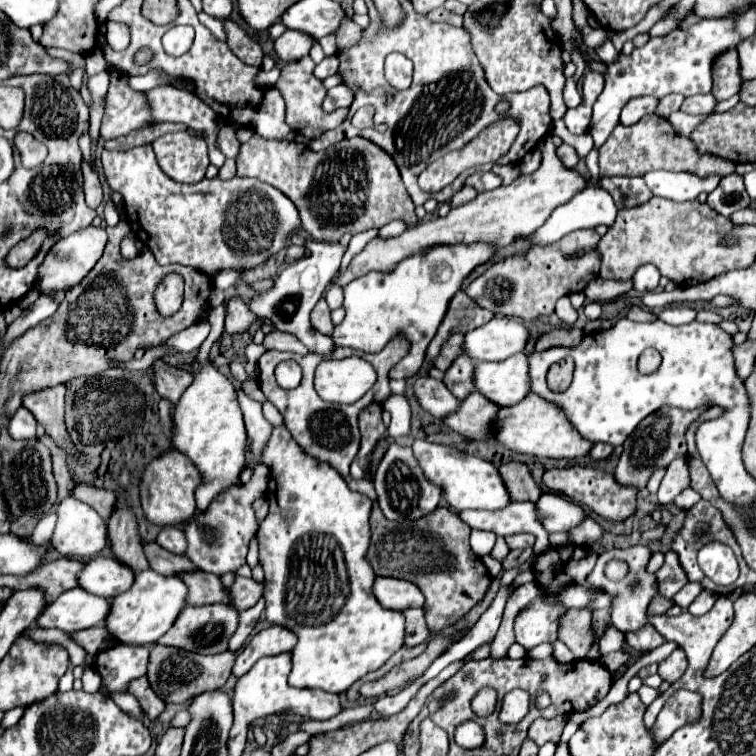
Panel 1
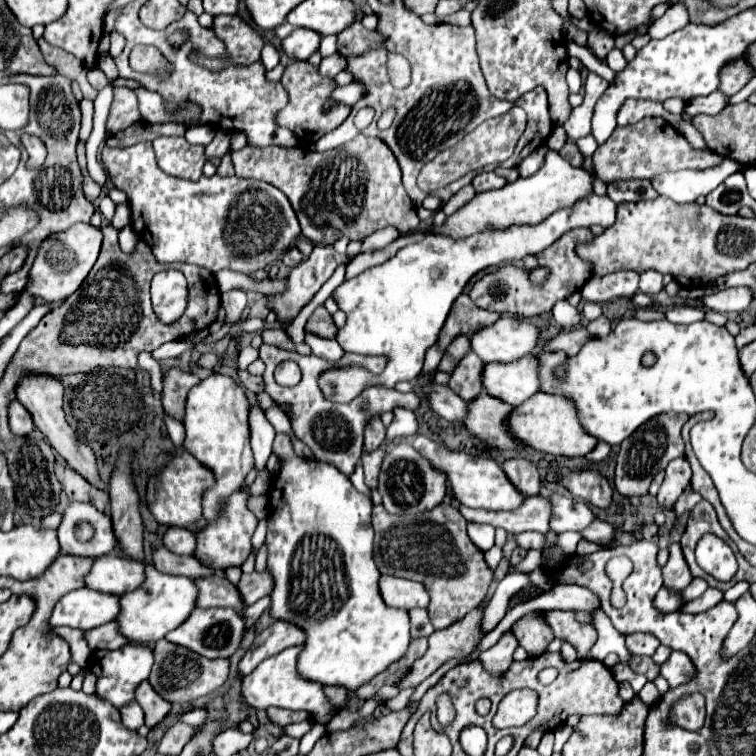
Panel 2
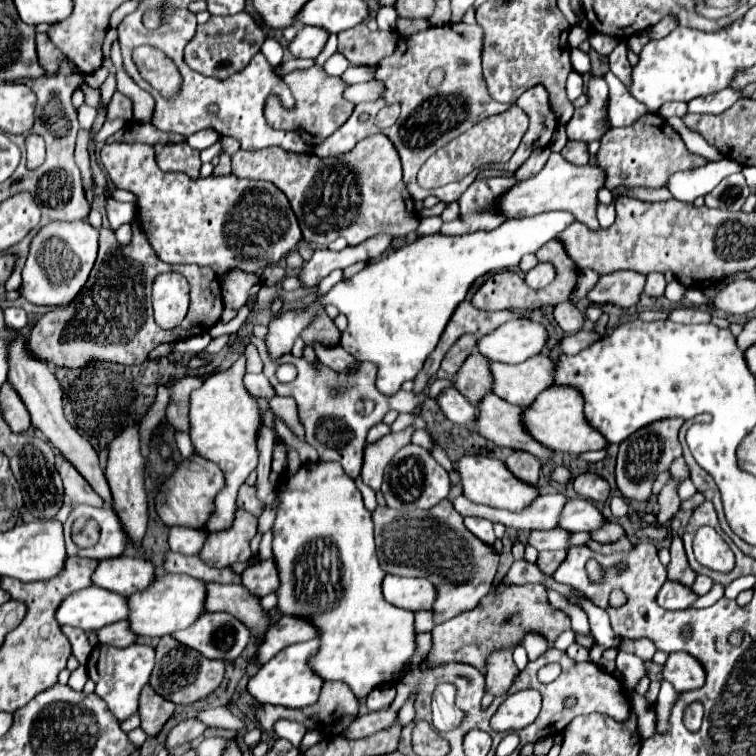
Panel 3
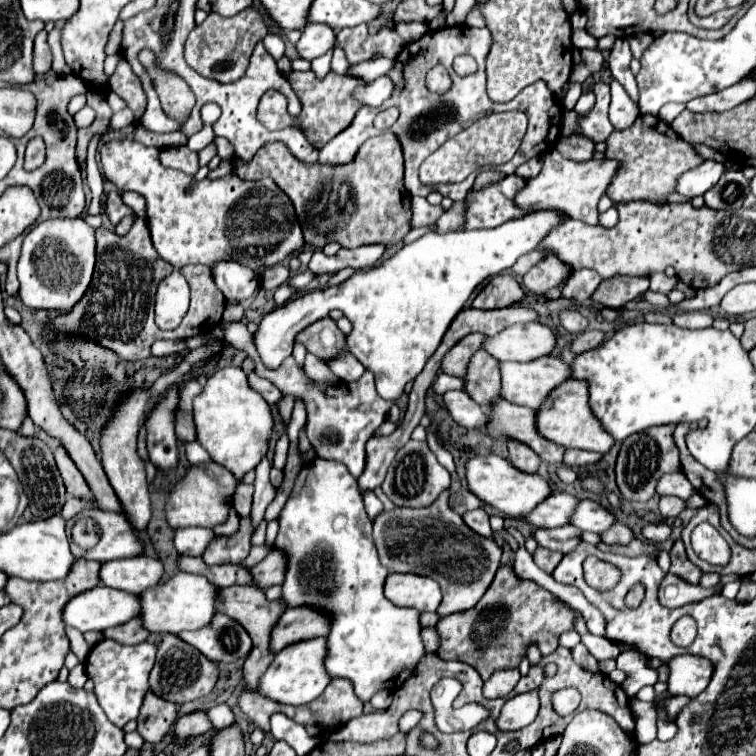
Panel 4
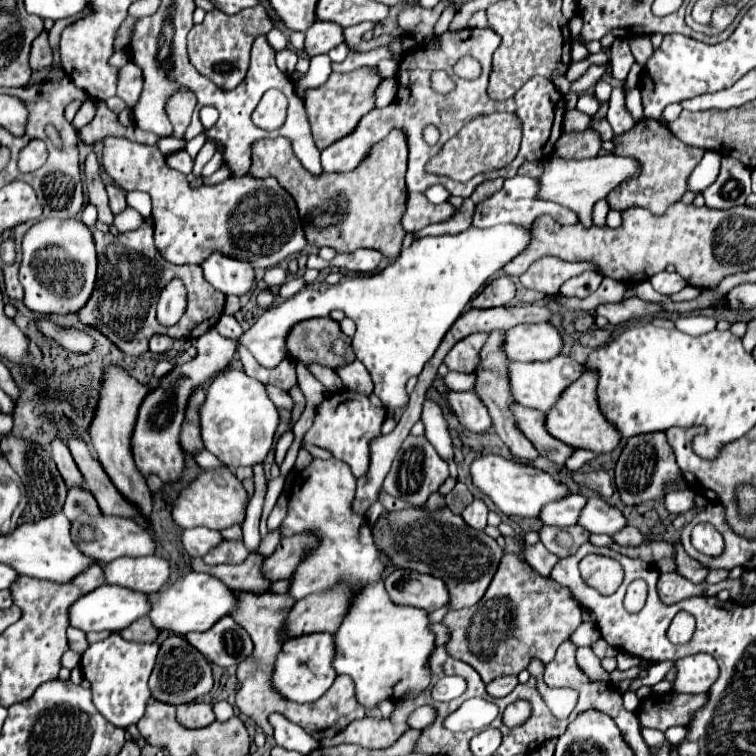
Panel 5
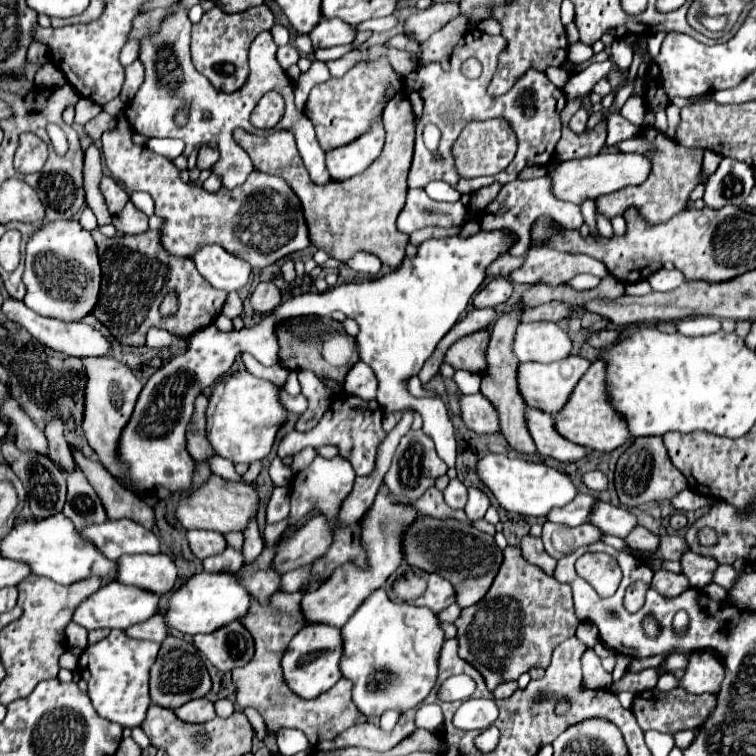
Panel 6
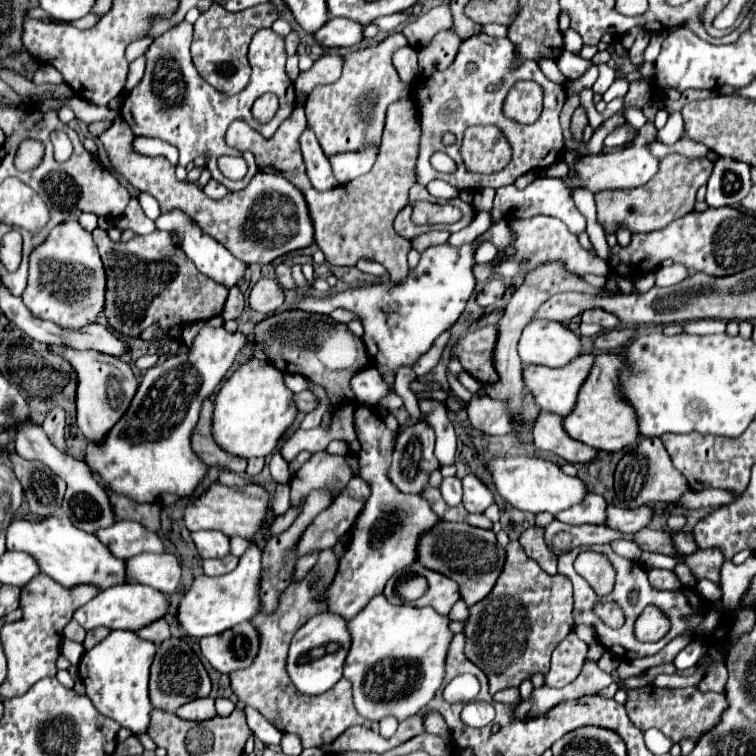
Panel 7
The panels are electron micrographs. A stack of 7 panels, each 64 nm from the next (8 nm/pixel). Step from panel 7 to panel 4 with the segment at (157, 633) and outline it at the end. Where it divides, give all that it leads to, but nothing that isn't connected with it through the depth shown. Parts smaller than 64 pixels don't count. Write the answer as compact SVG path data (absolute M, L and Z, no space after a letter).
M132 618L116 628L104 630L104 638L116 640L118 644L140 644L148 638L148 632L142 628L142 624L138 624L138 618Z

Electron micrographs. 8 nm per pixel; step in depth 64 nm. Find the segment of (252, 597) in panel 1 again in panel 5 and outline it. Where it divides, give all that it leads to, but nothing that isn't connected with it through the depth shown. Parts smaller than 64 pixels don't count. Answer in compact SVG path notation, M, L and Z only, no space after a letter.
M312 536L282 538L282 542L276 548L276 552L272 556L264 558L264 562L262 562L262 576L268 582L288 580L292 576L294 568L298 566L300 552L304 552L306 548L312 548L314 544L316 544L316 540Z

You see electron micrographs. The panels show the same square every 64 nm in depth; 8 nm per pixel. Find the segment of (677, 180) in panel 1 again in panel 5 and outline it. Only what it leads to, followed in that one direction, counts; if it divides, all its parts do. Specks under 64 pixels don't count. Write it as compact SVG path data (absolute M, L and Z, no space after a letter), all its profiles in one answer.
M706 152L702 162L688 176L686 190L694 192L694 194L704 192L710 184L714 184L714 180L718 178L718 172L720 172L720 156L718 156L718 152Z

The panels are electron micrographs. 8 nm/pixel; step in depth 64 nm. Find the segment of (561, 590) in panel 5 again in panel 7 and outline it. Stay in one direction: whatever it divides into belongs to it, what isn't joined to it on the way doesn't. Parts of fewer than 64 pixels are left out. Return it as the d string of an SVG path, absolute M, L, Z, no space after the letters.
M510 542L496 586L468 612L462 630L466 636L464 654L488 676L490 694L496 694L502 688L518 686L536 672L548 672L552 650L574 630L572 584L566 576L546 574L524 554L518 542Z

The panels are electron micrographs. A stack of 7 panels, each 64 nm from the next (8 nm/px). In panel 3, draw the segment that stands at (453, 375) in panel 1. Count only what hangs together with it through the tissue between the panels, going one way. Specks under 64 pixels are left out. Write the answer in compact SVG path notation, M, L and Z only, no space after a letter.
M472 352L456 372L452 384L470 404L476 404L486 392L490 392L490 360Z

